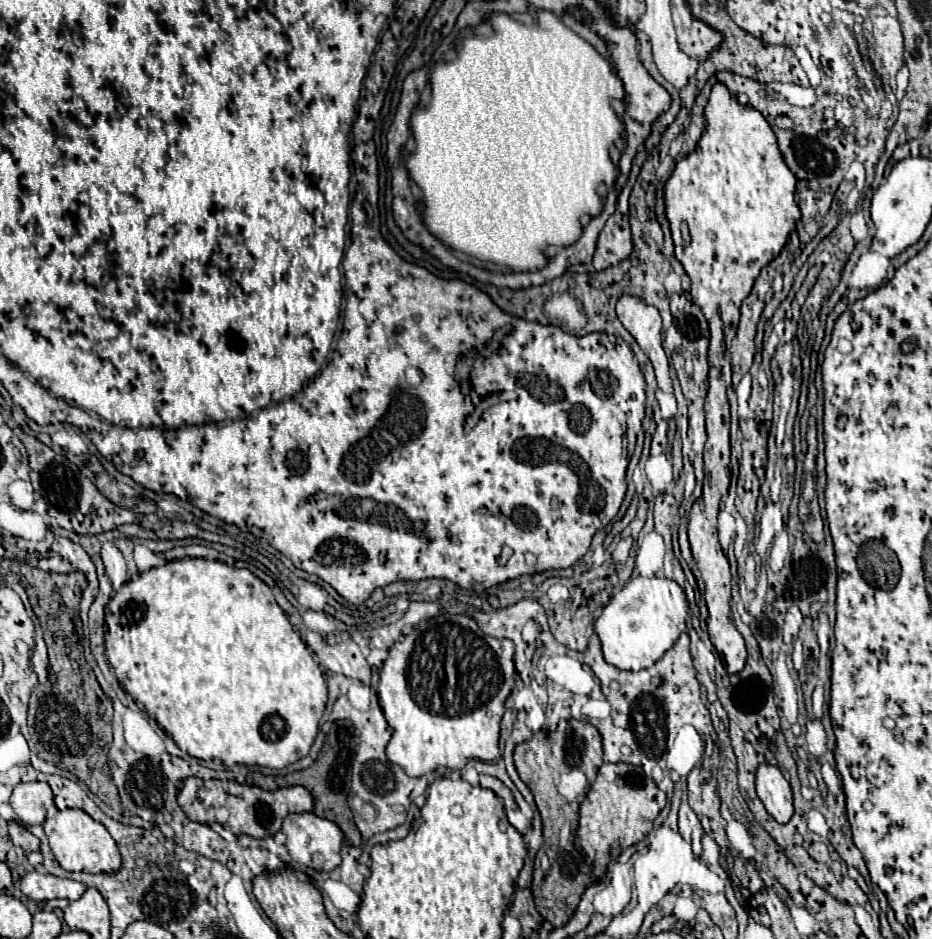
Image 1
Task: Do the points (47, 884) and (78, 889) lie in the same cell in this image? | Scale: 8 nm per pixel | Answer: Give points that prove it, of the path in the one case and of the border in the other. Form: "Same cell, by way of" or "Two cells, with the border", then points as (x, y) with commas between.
Same cell, by way of (62, 884)

